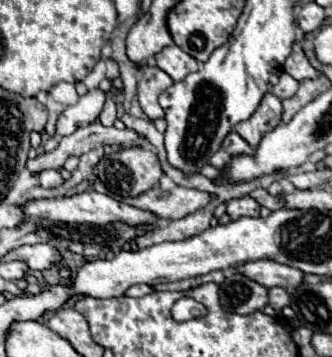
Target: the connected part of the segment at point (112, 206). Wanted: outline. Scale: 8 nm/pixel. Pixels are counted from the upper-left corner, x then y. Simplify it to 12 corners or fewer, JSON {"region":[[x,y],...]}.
{"region":[[94,189],[36,199],[28,219],[130,227],[158,225],[158,215]]}

